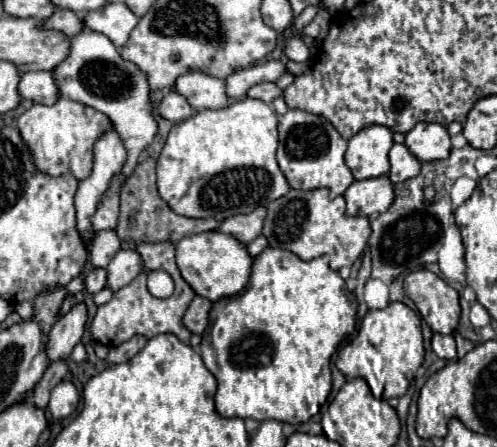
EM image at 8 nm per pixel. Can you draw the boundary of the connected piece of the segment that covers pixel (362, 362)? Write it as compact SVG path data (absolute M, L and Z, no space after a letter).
M390 303L386 309L368 311L362 319L358 335L340 349L336 367L346 377L362 377L376 399L402 397L414 379L416 369L424 361L424 339L420 317L404 303Z

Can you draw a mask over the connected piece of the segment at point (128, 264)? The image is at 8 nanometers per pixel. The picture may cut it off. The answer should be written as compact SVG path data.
M120 249L106 267L106 275L108 275L106 285L116 293L118 289L126 287L140 271L142 271L140 255L136 255L136 251L132 249Z

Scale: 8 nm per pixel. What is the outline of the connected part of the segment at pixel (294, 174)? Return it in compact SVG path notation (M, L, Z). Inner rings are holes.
M288 109L288 113L282 115L278 121L278 135L278 165L292 189L310 191L318 187L328 187L332 191L332 197L336 197L344 195L344 191L354 183L354 175L344 163L348 141L342 139L342 135L328 119L302 109Z

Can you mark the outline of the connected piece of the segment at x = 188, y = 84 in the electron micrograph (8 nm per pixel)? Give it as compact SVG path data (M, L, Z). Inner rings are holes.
M190 71L188 75L180 75L174 87L180 95L184 95L192 103L196 111L198 109L224 109L228 105L224 79L218 79L218 77L212 77L200 71Z

